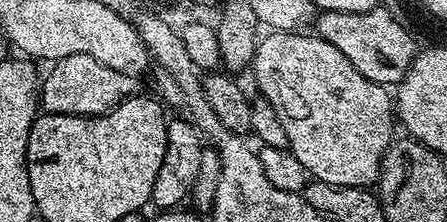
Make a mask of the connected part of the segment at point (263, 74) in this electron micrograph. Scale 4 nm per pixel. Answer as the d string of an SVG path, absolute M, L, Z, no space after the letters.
M270 32L259 41L254 47L254 61L252 71L254 70L254 82L258 85L257 93L276 108L276 116L280 116L280 124L284 128L284 133L288 135L288 148L304 164L307 175L315 182L324 184L340 184L341 186L364 186L369 187L377 183L378 173L382 171L382 158L386 155L386 149L390 147L392 139L395 137L394 126L396 130L396 106L392 101L392 94L387 87L378 82L368 80L368 76L360 76L356 68L352 68L352 60L340 52L340 48L332 48L324 39L319 38L314 32Z

